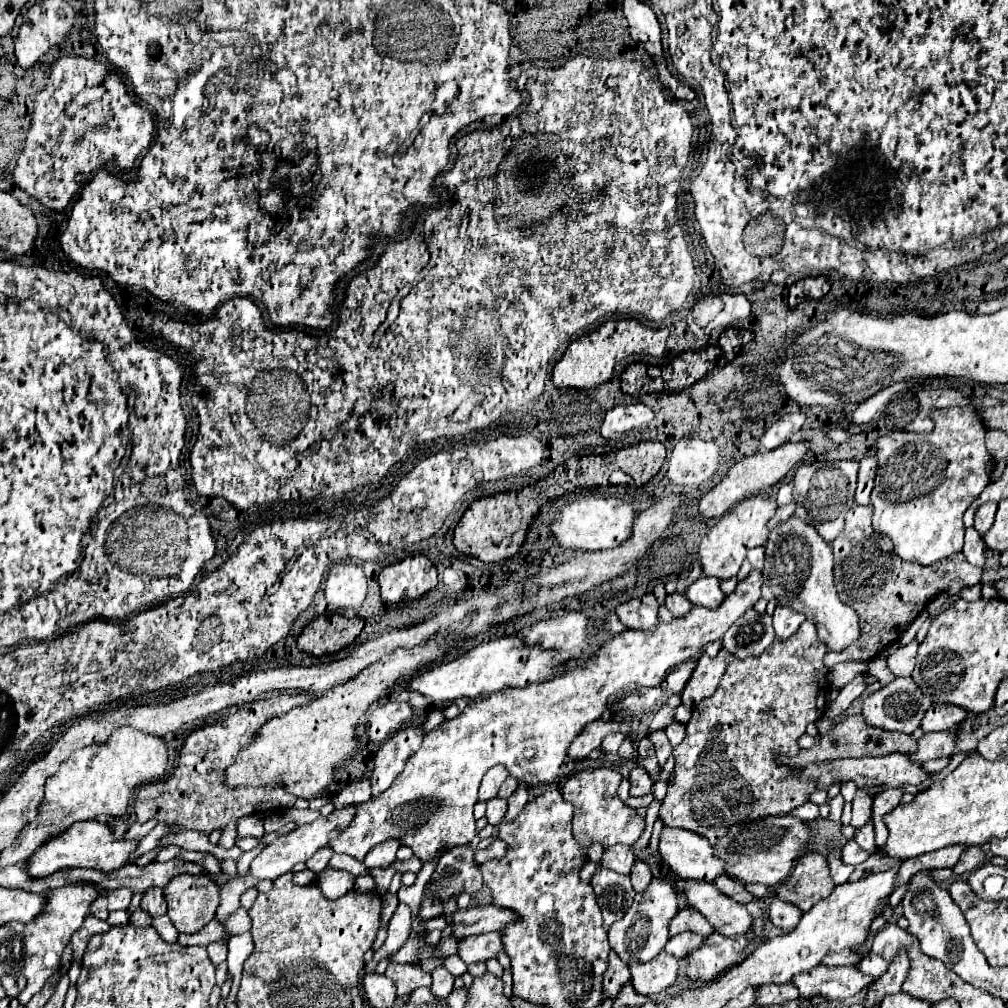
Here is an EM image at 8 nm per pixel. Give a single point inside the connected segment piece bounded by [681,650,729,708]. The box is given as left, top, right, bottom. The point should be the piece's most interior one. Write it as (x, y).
(708, 672)

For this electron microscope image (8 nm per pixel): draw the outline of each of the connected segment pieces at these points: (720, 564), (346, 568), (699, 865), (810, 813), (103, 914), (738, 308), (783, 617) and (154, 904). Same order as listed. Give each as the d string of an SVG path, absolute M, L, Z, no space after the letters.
M769 494L755 496L743 500L739 506L733 508L733 512L729 512L713 528L709 528L709 532L703 536L699 546L699 564L703 568L703 576L715 576L719 580L737 576L741 562L747 556L747 550L765 544L767 540L765 524L771 520L775 512L777 512L777 504Z
M333 564L327 582L325 582L325 598L327 604L345 616L353 616L357 608L365 602L367 596L367 580L363 576L361 566L357 564Z
M663 828L659 852L681 878L713 882L717 876L727 874L727 866L715 856L709 840L681 828Z
M805 802L803 806L793 808L789 814L795 816L795 818L799 818L799 820L803 820L803 822L813 822L819 816L819 806L813 804L813 802Z
M98 897L91 906L91 914L100 920L107 920L109 911L107 910L107 901L105 897Z
M722 294L721 299L724 303L724 310L732 313L735 321L748 318L751 314L751 303L745 294Z
M777 606L773 612L773 628L775 628L775 636L781 640L787 640L801 624L803 624L803 614L801 612L793 612L789 608L781 608Z
M149 888L141 898L141 910L151 914L151 918L159 918L167 914L167 902L163 900L161 888Z

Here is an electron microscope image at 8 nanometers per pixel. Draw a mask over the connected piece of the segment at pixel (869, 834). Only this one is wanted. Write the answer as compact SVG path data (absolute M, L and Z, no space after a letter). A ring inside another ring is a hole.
M869 822L867 826L863 826L863 828L857 828L857 832L855 832L855 840L857 840L857 844L863 848L863 850L867 850L867 852L875 852L875 840L873 840L875 836L873 836L873 822Z

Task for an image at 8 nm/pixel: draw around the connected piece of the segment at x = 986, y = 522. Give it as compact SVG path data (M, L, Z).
M985 502L977 514L975 514L975 530L979 534L987 532L995 520L995 512L997 512L997 502Z

